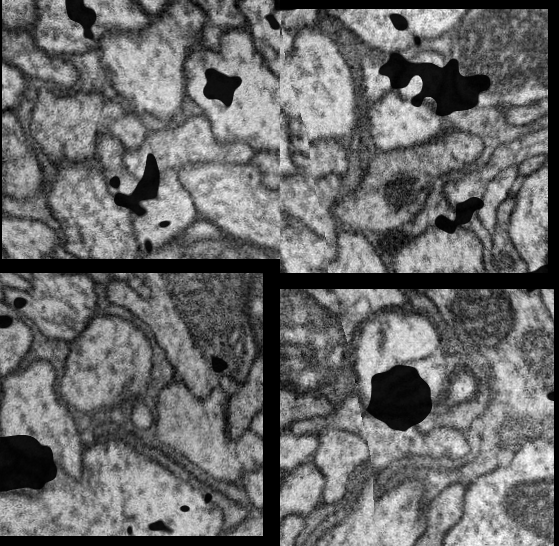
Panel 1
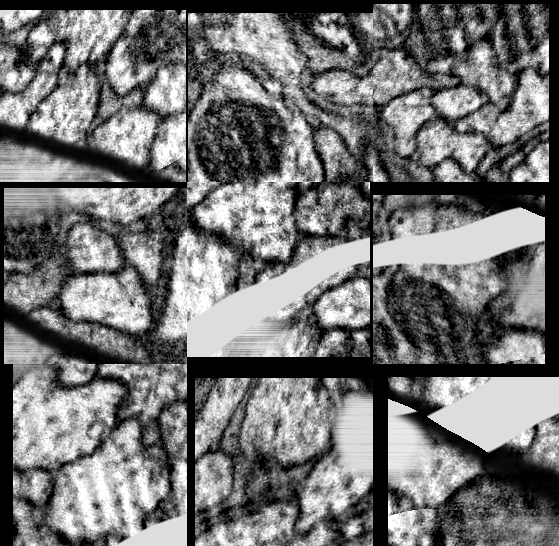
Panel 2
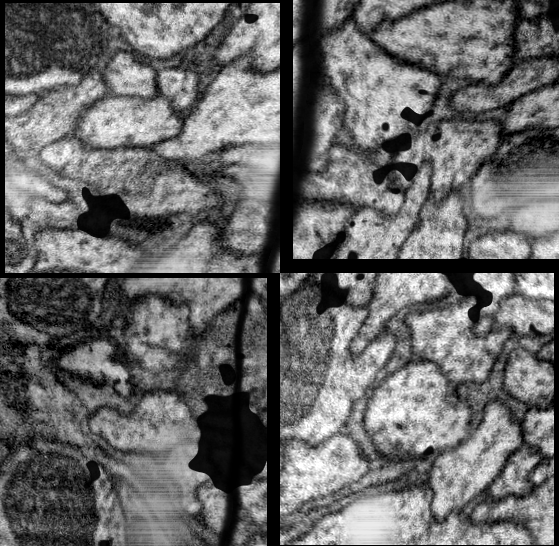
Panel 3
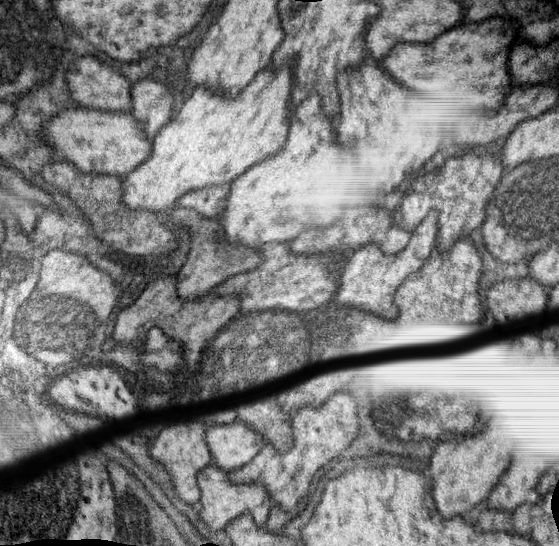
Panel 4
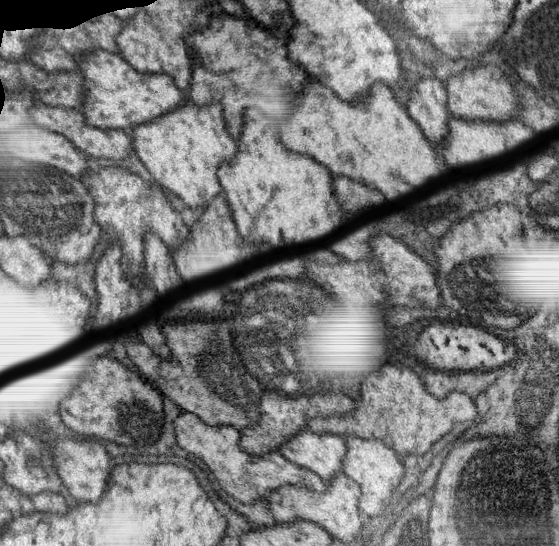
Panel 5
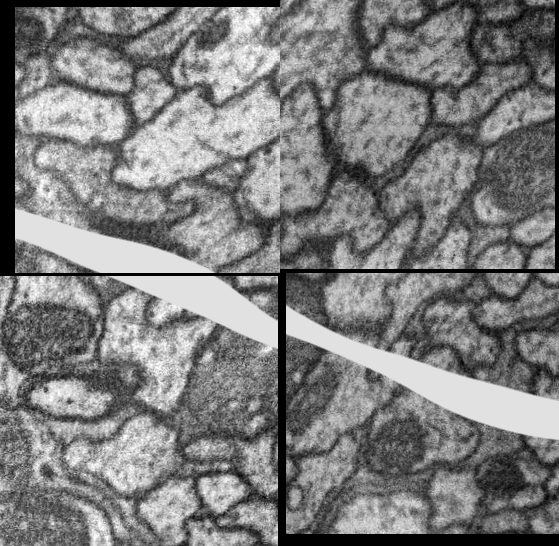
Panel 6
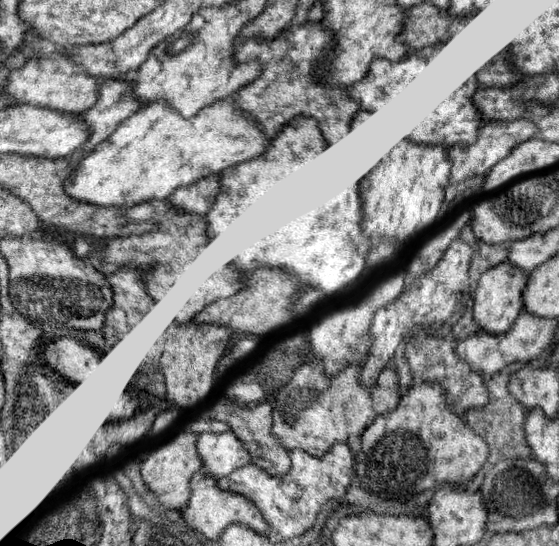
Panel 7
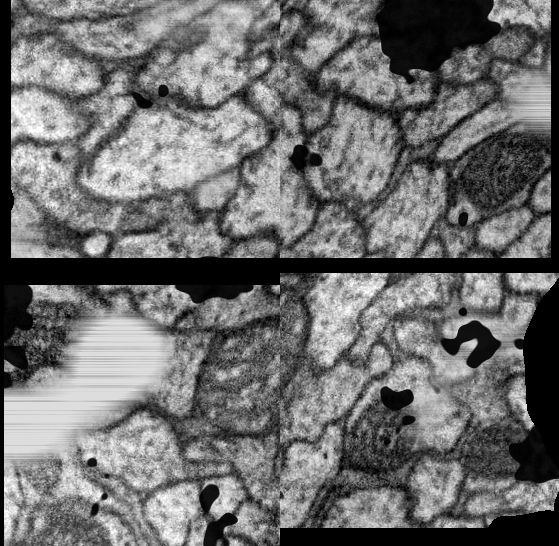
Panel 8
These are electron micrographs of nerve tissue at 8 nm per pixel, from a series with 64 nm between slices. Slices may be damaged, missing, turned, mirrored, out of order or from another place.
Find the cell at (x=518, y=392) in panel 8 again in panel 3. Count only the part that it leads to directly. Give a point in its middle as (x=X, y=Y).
(x=543, y=429)

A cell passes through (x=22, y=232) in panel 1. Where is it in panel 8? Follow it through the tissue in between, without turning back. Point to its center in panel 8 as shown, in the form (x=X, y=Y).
(x=484, y=285)

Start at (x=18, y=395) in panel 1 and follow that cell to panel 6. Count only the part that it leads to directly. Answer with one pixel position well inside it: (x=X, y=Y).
(x=456, y=496)

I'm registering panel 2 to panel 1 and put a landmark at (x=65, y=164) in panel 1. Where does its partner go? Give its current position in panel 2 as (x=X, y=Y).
(x=95, y=52)

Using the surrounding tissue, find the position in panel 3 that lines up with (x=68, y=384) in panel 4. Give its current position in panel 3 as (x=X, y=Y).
(x=65, y=356)

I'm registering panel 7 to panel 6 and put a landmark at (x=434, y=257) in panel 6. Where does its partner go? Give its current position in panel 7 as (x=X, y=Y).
(x=441, y=266)

